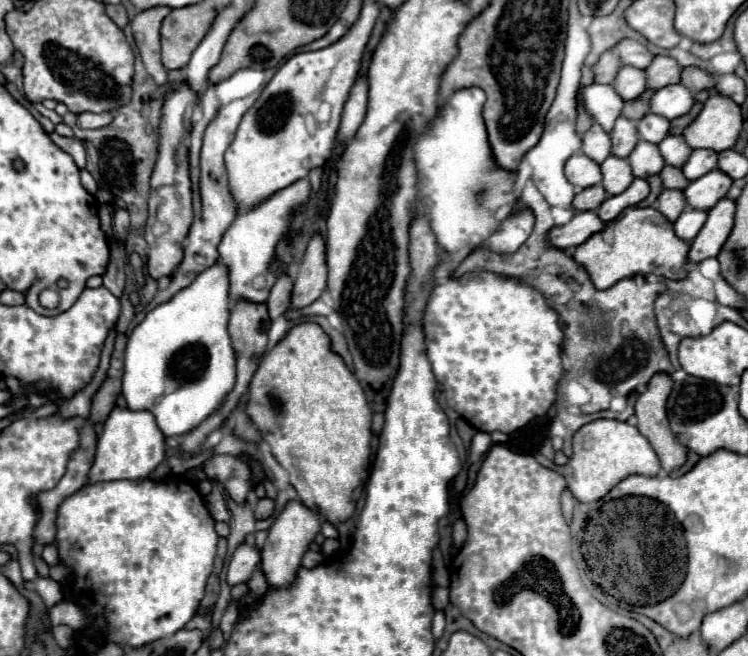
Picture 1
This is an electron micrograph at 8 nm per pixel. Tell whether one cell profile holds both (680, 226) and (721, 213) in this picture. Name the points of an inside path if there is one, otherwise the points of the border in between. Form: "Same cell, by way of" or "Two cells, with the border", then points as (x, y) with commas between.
Two cells, with the border (692, 241), (699, 234), (700, 228), (703, 228), (703, 225), (707, 222), (710, 213), (710, 208)

